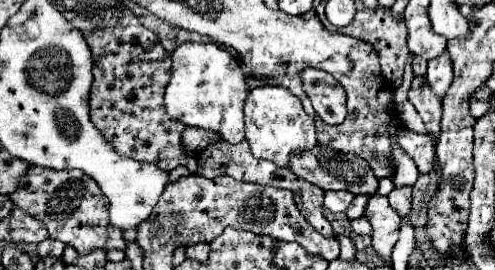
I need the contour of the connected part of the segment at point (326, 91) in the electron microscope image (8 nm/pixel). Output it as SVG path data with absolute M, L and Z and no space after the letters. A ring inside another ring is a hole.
M304 70L302 82L308 98L312 100L312 106L316 114L326 124L342 124L346 118L346 92L344 88L334 80L332 74L326 74L322 70Z

